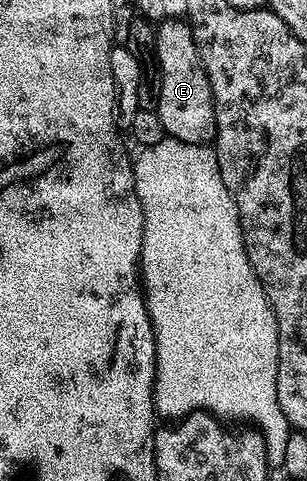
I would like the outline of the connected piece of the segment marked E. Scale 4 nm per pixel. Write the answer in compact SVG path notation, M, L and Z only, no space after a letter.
M186 19L158 21L155 29L155 57L159 59L161 98L157 109L166 135L173 140L190 144L210 145L215 139L215 103L209 78L193 38L193 30Z

